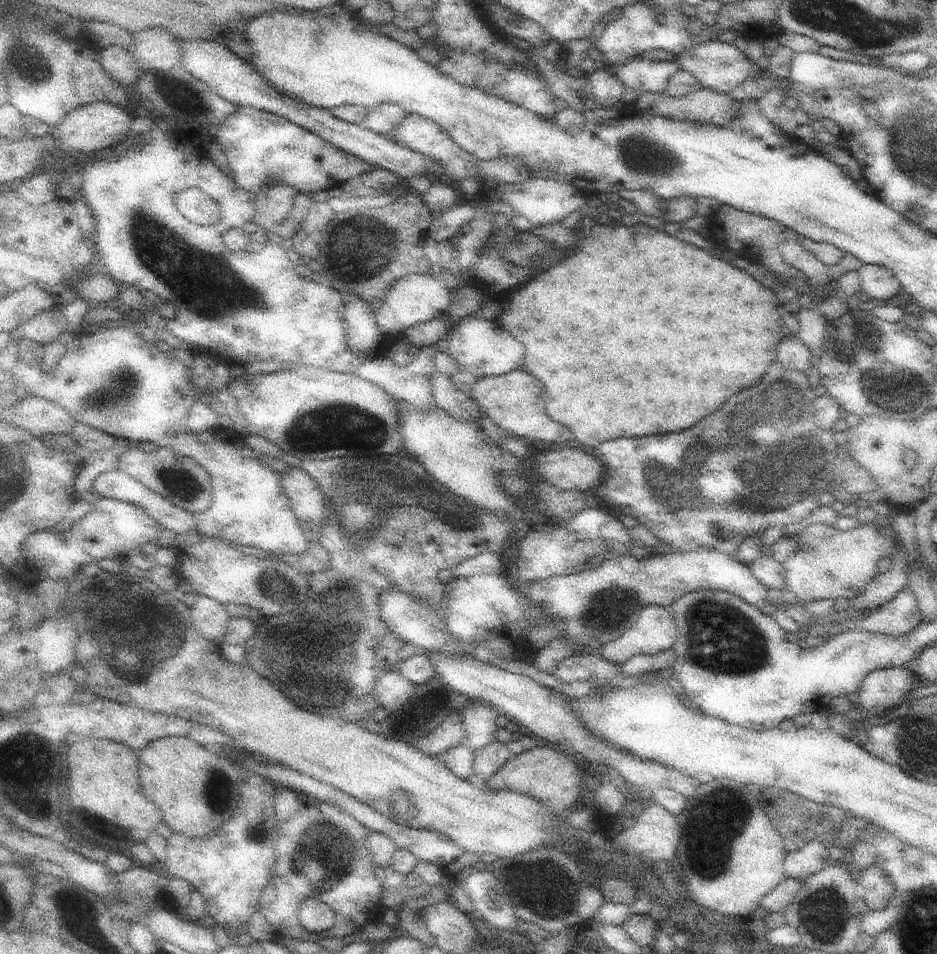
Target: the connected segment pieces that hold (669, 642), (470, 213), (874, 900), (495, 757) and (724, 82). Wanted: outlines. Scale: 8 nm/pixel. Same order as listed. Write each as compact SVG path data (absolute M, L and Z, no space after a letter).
M647 606L632 628L616 640L598 645L596 651L607 661L621 665L637 654L658 654L672 648L677 626L669 611L667 607Z
M463 199L458 205L454 205L446 212L433 217L426 236L437 243L442 240L458 238L468 227L469 222L474 218L475 212L469 203L469 199Z
M871 865L856 875L859 894L871 911L883 911L894 898L894 883L880 865Z
M494 740L482 750L474 752L474 756L475 776L479 782L484 783L507 763L512 752L506 744Z
M706 41L701 45L690 46L675 59L680 69L688 71L703 86L719 93L731 93L742 82L762 70L754 64L736 45L718 41Z

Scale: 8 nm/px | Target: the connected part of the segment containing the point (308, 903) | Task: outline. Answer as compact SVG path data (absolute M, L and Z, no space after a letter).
M308 897L298 910L300 925L311 933L330 930L335 923L335 912L320 899Z

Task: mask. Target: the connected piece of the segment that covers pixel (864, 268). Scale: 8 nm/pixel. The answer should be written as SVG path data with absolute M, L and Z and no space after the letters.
M862 263L857 271L862 291L866 292L873 302L876 300L876 304L880 300L892 298L894 294L898 294L902 290L900 281L885 266Z

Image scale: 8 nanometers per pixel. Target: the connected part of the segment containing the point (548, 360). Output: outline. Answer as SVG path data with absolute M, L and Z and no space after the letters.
M597 220L588 230L583 241L573 255L560 261L548 270L540 271L522 288L515 290L507 298L502 314L496 323L504 327L526 346L526 366L528 370L544 384L546 388L546 414L564 424L573 434L574 443L597 448L604 441L620 437L638 437L661 435L674 431L683 431L694 426L709 414L716 412L731 396L742 392L742 388L753 387L762 380L772 363L777 359L777 348L784 338L782 327L782 306L772 289L764 286L744 269L739 269L729 262L724 262L708 250L700 249L684 240L668 235L656 227L644 223L632 226L620 224L607 225Z

